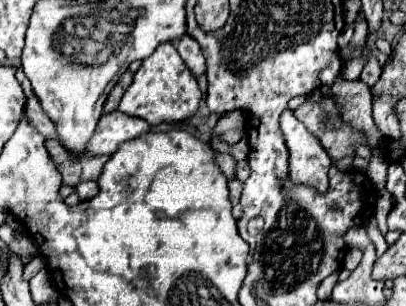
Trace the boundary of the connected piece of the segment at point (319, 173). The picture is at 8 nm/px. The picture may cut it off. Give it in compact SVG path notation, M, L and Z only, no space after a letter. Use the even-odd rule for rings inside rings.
M286 109L280 119L280 127L290 151L290 179L316 187L320 193L328 189L328 169L332 165L330 155L320 147L320 141L306 131L304 123L294 117L292 109Z

